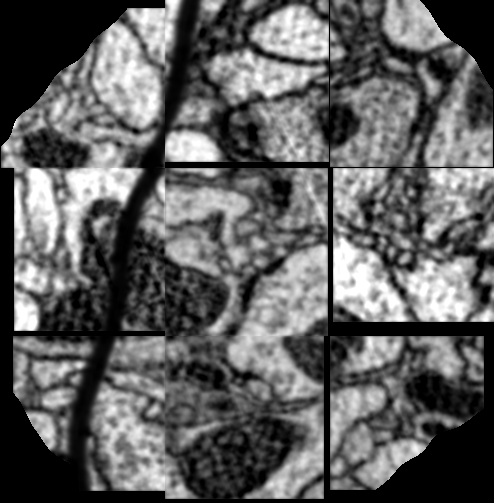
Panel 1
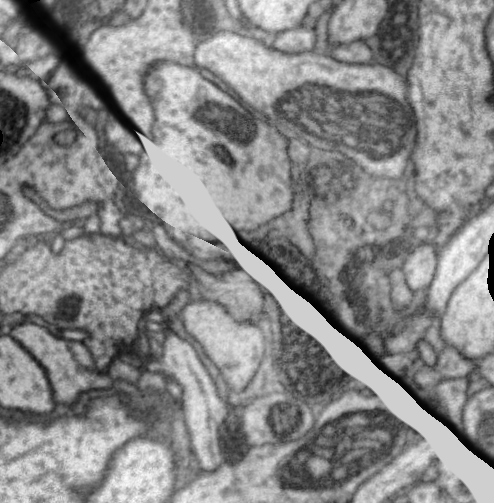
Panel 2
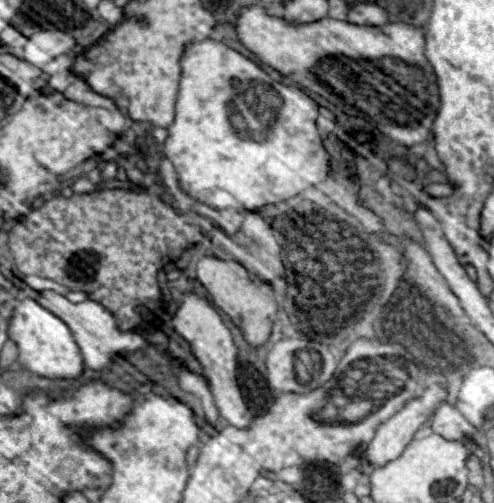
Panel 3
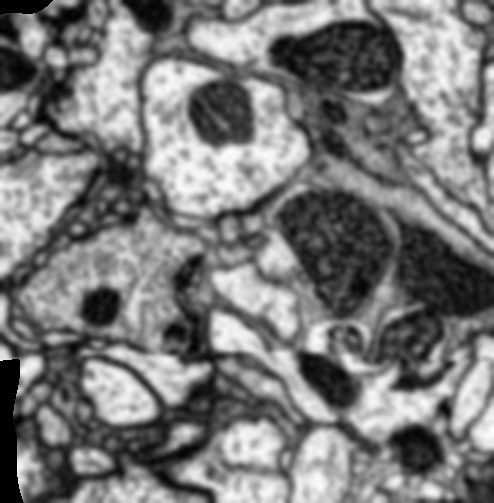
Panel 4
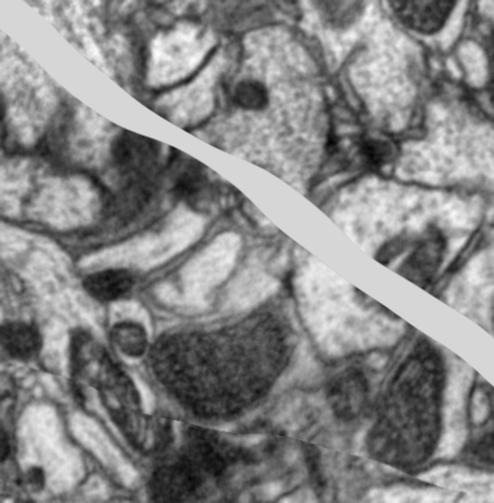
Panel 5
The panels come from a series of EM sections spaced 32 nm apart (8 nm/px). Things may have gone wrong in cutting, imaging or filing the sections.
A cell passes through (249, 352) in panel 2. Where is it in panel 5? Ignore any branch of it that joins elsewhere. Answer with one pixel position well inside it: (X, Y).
(190, 291)

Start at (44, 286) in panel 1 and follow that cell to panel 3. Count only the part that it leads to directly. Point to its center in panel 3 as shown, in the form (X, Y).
(446, 421)

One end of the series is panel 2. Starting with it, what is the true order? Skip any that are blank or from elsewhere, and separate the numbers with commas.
2, 5, 3, 4, 1

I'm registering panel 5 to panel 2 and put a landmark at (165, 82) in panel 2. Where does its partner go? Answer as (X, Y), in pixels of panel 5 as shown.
(467, 199)

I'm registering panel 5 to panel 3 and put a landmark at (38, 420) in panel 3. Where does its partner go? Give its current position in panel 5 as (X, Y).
(99, 44)

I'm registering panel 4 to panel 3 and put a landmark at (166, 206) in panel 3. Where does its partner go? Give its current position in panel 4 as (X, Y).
(163, 227)

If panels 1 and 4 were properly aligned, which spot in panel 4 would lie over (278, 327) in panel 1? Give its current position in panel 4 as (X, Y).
(254, 161)

